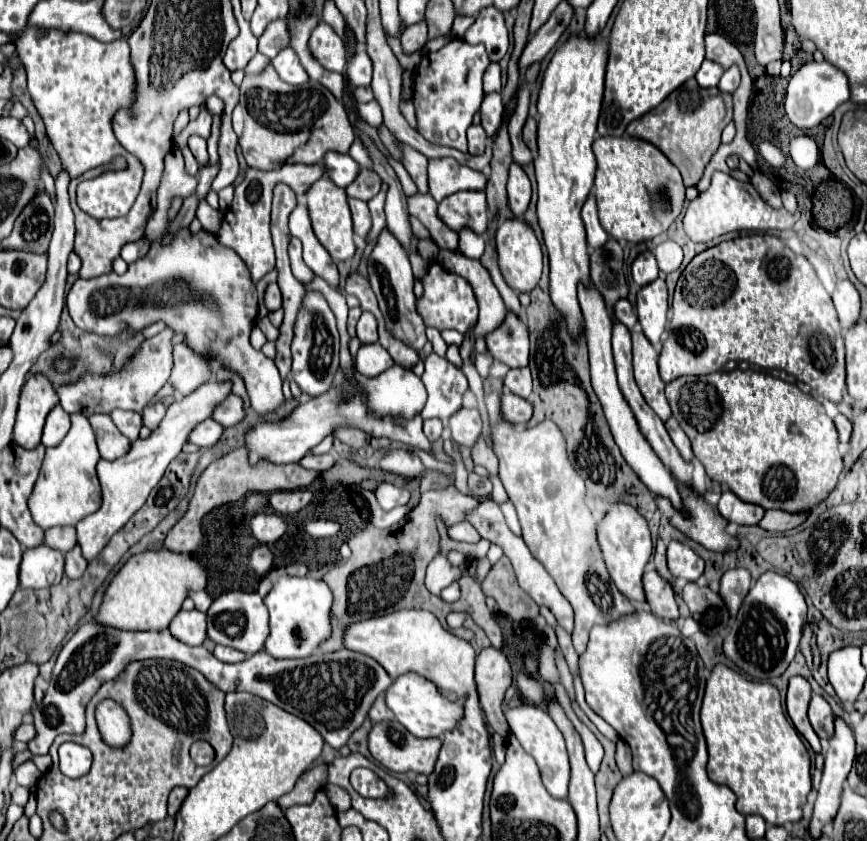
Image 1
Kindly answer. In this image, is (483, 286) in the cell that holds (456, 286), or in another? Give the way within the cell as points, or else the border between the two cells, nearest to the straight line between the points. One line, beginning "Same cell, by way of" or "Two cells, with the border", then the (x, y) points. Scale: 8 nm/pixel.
Two cells, with the border (436, 262), (439, 262), (447, 271), (464, 277), (471, 284), (478, 303), (478, 321), (476, 324)

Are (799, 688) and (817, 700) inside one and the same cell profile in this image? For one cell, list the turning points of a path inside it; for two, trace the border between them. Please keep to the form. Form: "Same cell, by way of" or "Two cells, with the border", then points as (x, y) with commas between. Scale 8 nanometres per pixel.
Two cells, with the border (814, 692), (812, 694), (808, 706), (808, 722), (811, 722), (811, 725), (813, 726), (815, 733), (820, 738), (822, 753)

